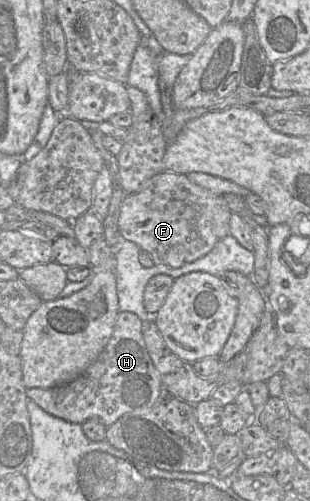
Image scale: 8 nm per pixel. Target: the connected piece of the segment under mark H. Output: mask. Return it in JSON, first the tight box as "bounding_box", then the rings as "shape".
{"bounding_box":[26,312,163,427],"shape":[[[118,312],[114,331],[96,361],[74,381],[53,388],[28,388],[26,396],[47,413],[71,423],[98,419],[106,427],[123,415],[146,410],[163,396],[160,375],[147,351],[143,322],[132,312]]]}

